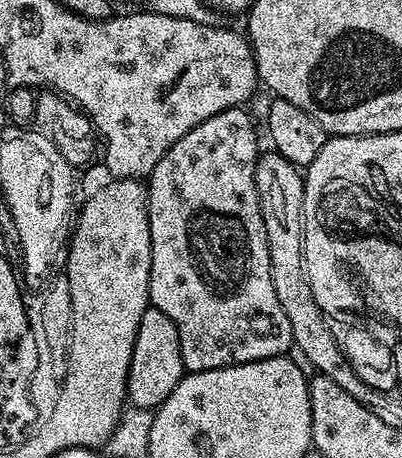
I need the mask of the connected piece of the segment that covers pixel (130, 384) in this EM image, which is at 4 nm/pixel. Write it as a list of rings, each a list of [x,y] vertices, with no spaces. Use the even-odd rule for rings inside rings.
[[[147,309],[143,312],[143,320],[139,320],[139,332],[135,336],[131,366],[127,376],[125,392],[129,406],[138,406],[150,412],[156,411],[175,392],[187,371],[183,364],[183,352],[179,348],[179,332],[171,320],[171,316],[163,316],[163,312]]]

